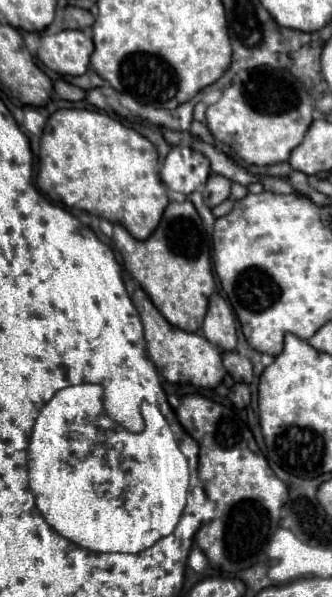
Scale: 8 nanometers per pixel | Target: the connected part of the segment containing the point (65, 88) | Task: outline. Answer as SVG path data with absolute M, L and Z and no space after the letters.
M58 77L58 79L54 81L54 91L58 93L58 97L62 97L62 99L66 99L66 101L80 101L80 99L84 99L84 95L86 95L80 87L68 83L68 81L62 79L62 77Z

